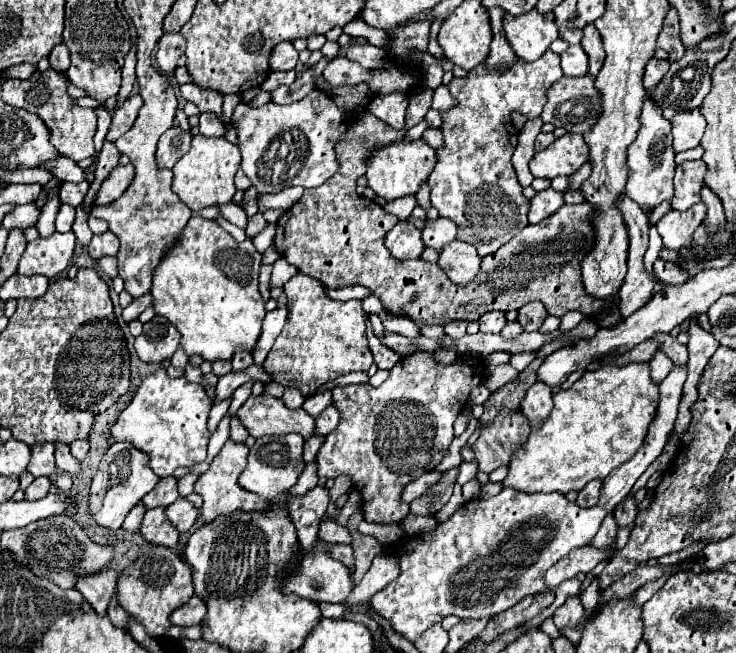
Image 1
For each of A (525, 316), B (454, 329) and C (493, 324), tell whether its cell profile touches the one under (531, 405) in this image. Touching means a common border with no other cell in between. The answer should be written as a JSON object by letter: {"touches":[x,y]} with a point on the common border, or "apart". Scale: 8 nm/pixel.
{"A":"apart","B":"apart","C":"apart"}

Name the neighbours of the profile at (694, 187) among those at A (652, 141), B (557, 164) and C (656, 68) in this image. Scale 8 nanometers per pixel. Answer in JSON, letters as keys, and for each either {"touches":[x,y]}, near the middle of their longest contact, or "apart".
{"A":{"touches":[673,183]},"B":"apart","C":"apart"}

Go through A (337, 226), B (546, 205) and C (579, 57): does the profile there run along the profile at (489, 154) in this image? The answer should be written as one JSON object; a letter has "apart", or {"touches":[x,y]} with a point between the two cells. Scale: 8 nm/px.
{"A":{"touches":[505,242]},"B":{"touches":[527,212]},"C":{"touches":[560,66]}}

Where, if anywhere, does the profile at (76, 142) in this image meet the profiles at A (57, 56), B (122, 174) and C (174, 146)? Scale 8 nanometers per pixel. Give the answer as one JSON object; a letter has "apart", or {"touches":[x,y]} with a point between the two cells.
{"A":{"touches":[57,70]},"B":"apart","C":"apart"}

